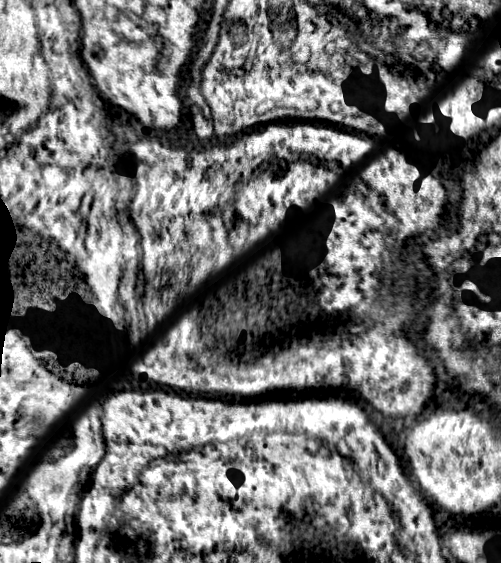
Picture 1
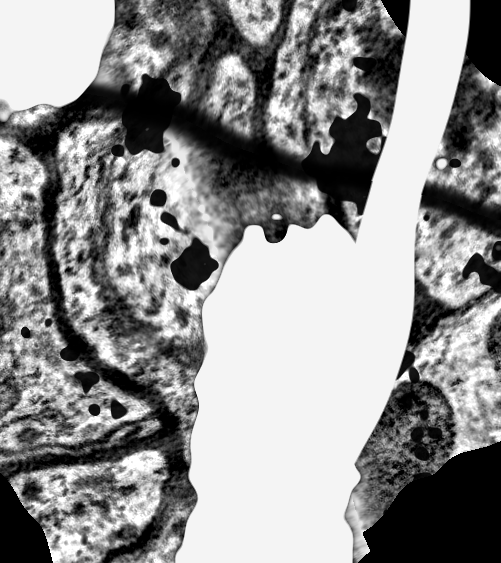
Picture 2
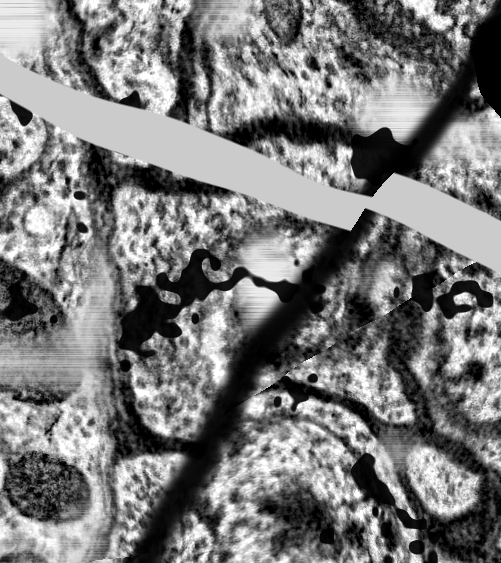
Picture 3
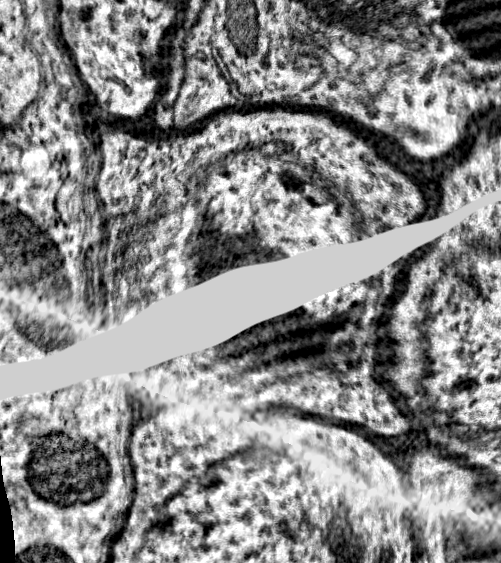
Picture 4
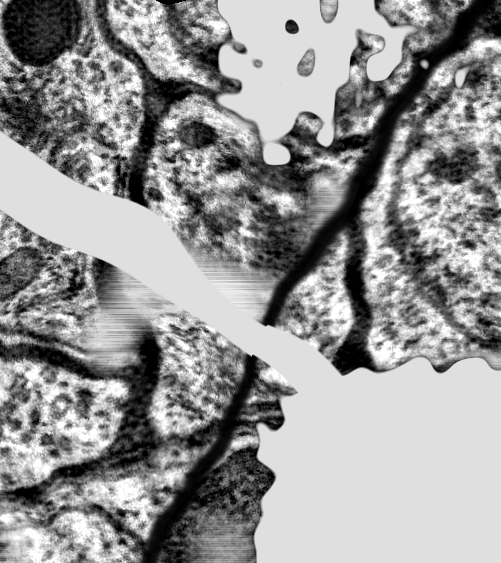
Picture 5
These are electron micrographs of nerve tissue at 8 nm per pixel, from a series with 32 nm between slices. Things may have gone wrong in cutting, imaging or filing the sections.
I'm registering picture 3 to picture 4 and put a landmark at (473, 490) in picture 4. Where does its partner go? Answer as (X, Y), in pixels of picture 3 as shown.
(474, 495)

